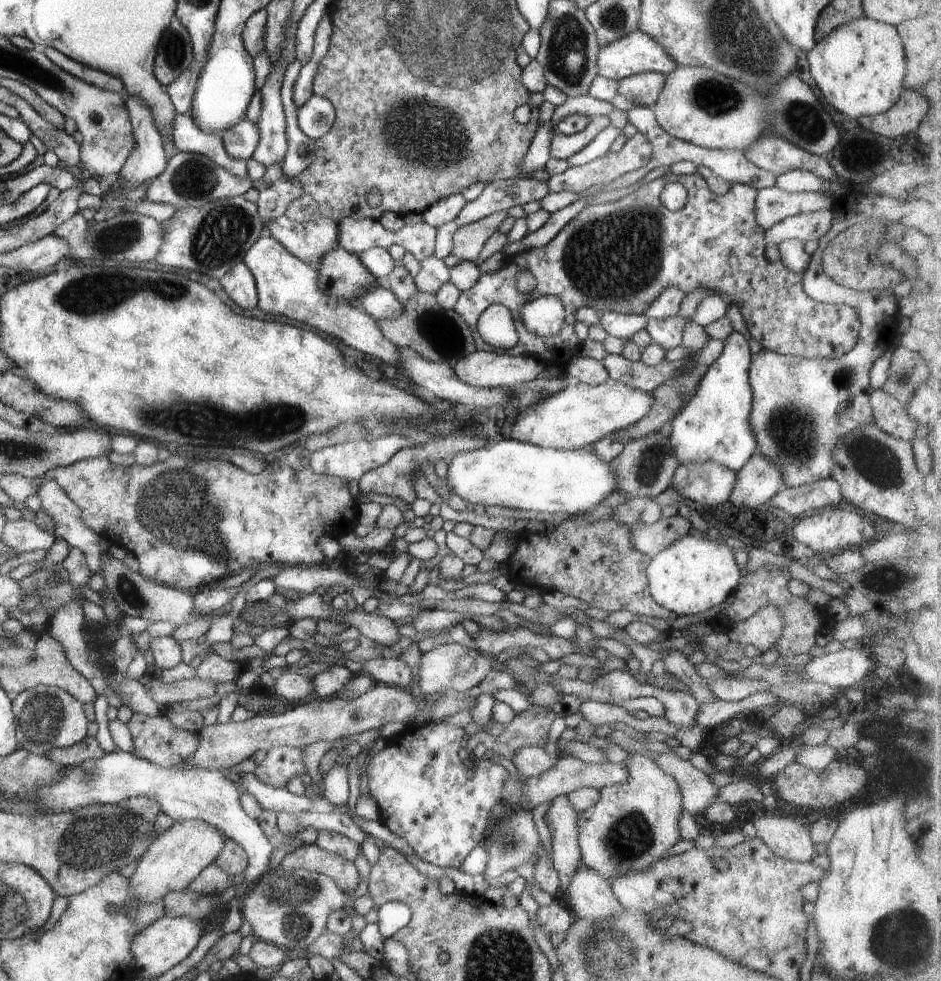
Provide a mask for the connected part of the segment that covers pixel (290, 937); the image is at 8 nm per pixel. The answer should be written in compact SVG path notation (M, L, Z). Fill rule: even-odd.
M278 865L261 873L254 883L240 898L240 916L250 924L255 938L284 950L308 947L324 932L327 916L343 908L347 897L331 878L307 869L283 870Z

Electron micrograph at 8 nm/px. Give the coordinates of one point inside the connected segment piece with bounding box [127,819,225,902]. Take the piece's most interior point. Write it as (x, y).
(176, 857)

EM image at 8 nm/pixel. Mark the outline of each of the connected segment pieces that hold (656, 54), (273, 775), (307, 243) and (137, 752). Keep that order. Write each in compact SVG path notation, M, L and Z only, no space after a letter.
M639 29L633 30L633 32L625 34L623 38L613 40L613 42L598 48L595 62L597 64L597 75L615 81L633 76L633 74L639 74L640 72L658 72L666 75L677 68L673 58L668 56L667 52L655 40L651 40L651 37L641 33Z
M274 746L256 765L253 776L259 782L277 789L289 787L289 780L297 774L305 774L303 760L300 758L300 748L292 746Z
M284 214L275 220L262 221L264 232L287 249L291 256L317 266L323 252L337 248L337 221L315 218L311 222L292 222Z
M133 713L126 725L133 740L131 756L147 760L163 768L181 764L187 756L191 756L193 749L198 745L197 732L177 728L164 714L149 717L141 713Z

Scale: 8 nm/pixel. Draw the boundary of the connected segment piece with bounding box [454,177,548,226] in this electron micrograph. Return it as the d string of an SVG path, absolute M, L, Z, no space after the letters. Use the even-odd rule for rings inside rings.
M532 178L495 179L481 189L481 194L466 202L454 218L457 226L467 226L490 214L547 196L546 180Z

